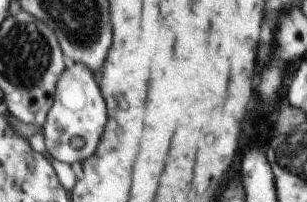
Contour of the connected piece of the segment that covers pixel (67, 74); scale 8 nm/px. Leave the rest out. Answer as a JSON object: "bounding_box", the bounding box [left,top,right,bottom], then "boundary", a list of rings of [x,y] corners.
{"bounding_box":[41,63,106,165],"boundary":[[[70,63],[68,69],[58,78],[54,101],[41,130],[47,153],[68,165],[86,161],[96,151],[96,145],[106,127],[106,119],[106,103],[92,73],[82,63]]]}

